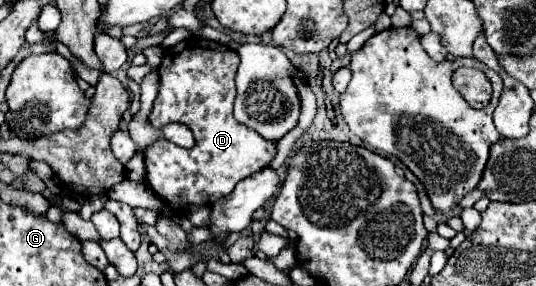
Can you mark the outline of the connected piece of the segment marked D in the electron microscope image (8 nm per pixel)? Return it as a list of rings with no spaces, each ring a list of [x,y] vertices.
[[[197,36],[169,48],[161,60],[157,70],[161,86],[149,122],[157,130],[169,122],[181,122],[195,134],[195,146],[189,150],[165,138],[145,148],[145,184],[175,216],[183,216],[183,210],[191,206],[213,206],[219,198],[229,196],[239,180],[267,168],[277,154],[277,140],[265,140],[233,118],[237,66],[235,50]]]

